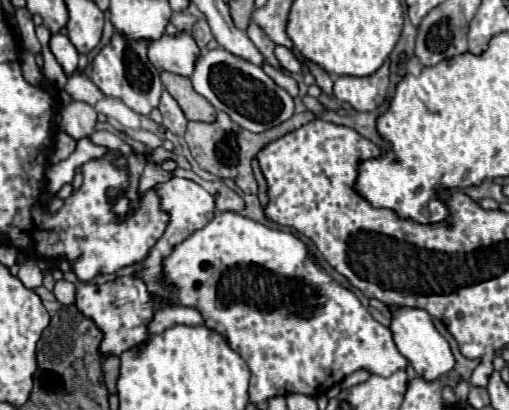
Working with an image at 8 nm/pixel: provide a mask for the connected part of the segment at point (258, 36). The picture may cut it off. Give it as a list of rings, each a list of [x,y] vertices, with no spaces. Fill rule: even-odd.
[[[249,25],[249,29],[247,29],[247,35],[249,35],[249,39],[255,43],[255,47],[263,53],[263,57],[265,57],[265,61],[267,63],[271,63],[275,69],[279,69],[279,61],[277,61],[277,57],[273,55],[273,49],[275,49],[275,45],[273,45],[273,41],[257,27],[257,25]]]

